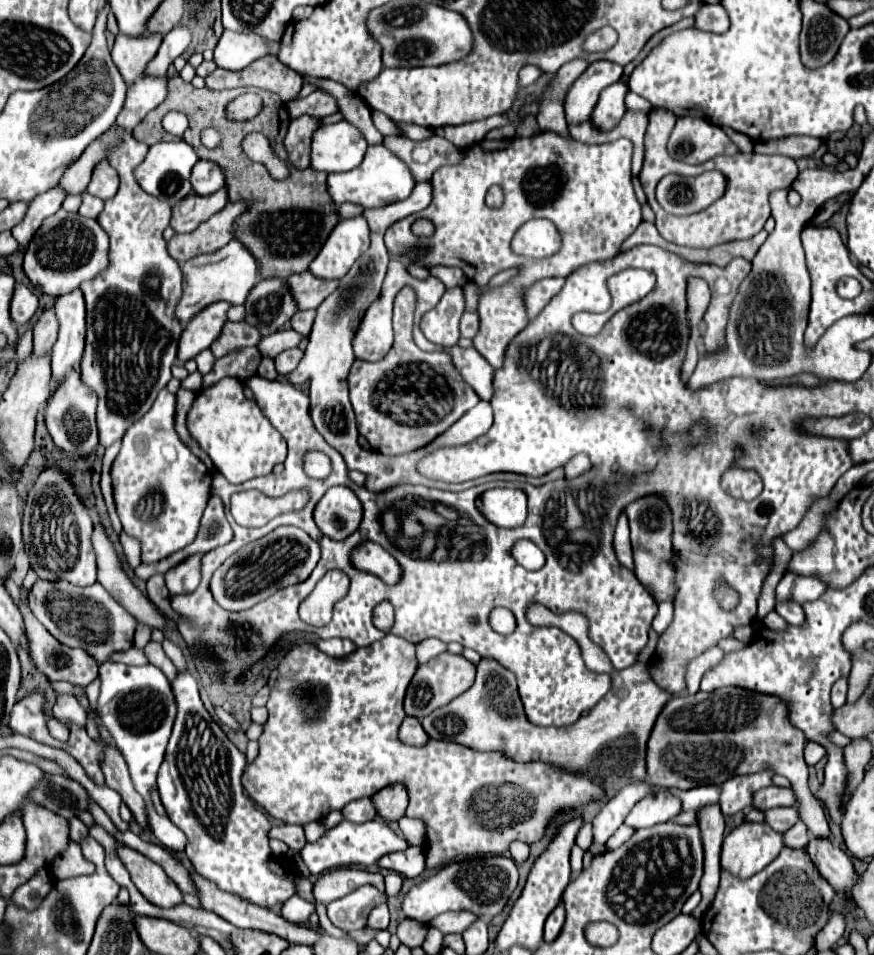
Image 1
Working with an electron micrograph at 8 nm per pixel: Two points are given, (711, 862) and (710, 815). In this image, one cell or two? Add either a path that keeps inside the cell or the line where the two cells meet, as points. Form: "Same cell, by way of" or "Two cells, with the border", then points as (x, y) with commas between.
Same cell, by way of (716, 839)

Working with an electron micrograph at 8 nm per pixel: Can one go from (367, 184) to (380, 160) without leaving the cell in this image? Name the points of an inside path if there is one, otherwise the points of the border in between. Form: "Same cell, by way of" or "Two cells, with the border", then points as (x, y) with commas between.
Same cell, by way of (373, 171)

